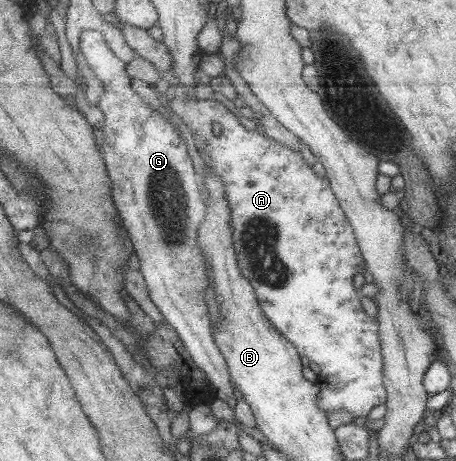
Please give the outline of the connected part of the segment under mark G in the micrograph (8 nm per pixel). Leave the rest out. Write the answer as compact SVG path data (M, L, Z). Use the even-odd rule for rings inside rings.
M82 30L79 35L79 50L89 65L90 71L96 76L96 81L100 81L104 89L103 95L96 103L104 119L101 127L104 142L100 151L110 180L114 207L122 221L122 228L126 230L124 235L128 244L138 260L136 270L144 278L150 301L163 315L165 322L175 329L193 364L206 374L209 384L215 389L216 397L233 409L236 397L232 394L233 387L230 384L229 371L214 343L211 321L203 299L207 288L207 277L203 259L198 253L196 232L204 218L205 203L198 193L198 179L192 170L190 157L186 153L186 144L162 114L152 110L138 94L132 91L125 63L114 56L114 52L108 48L100 32Z

